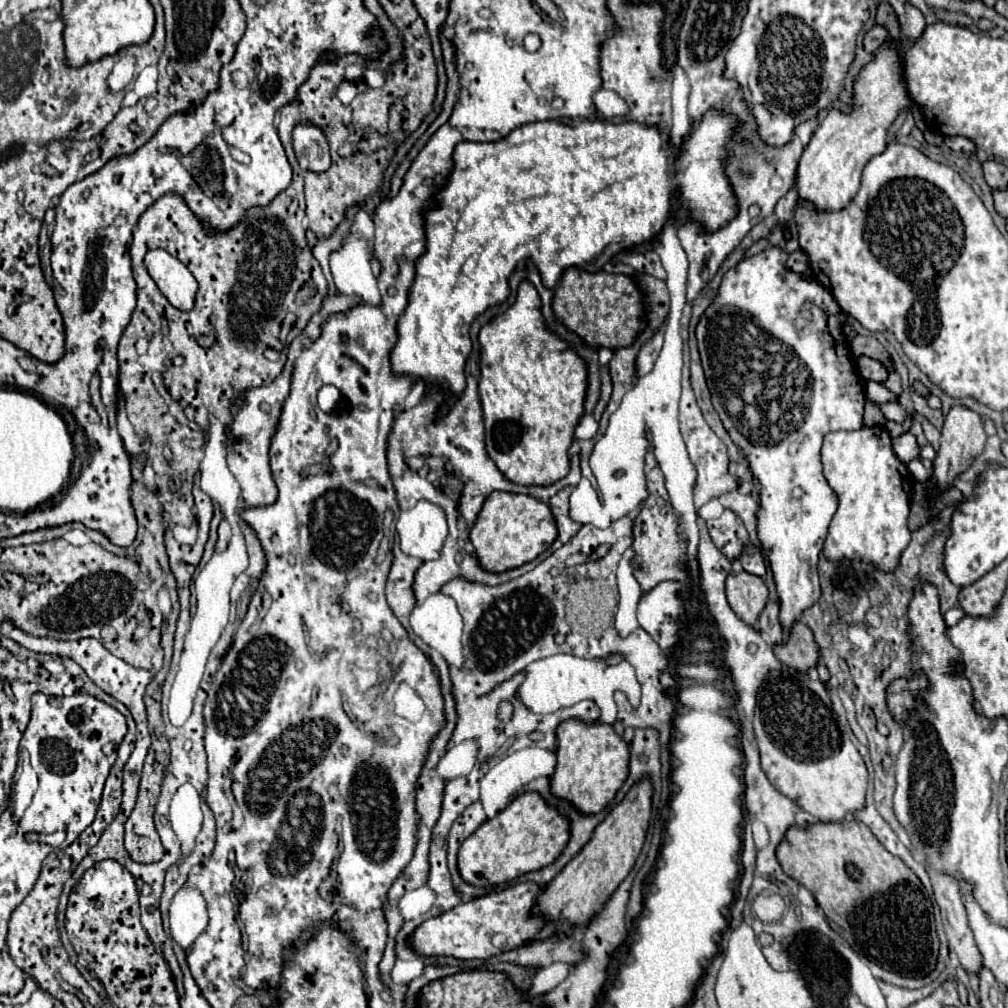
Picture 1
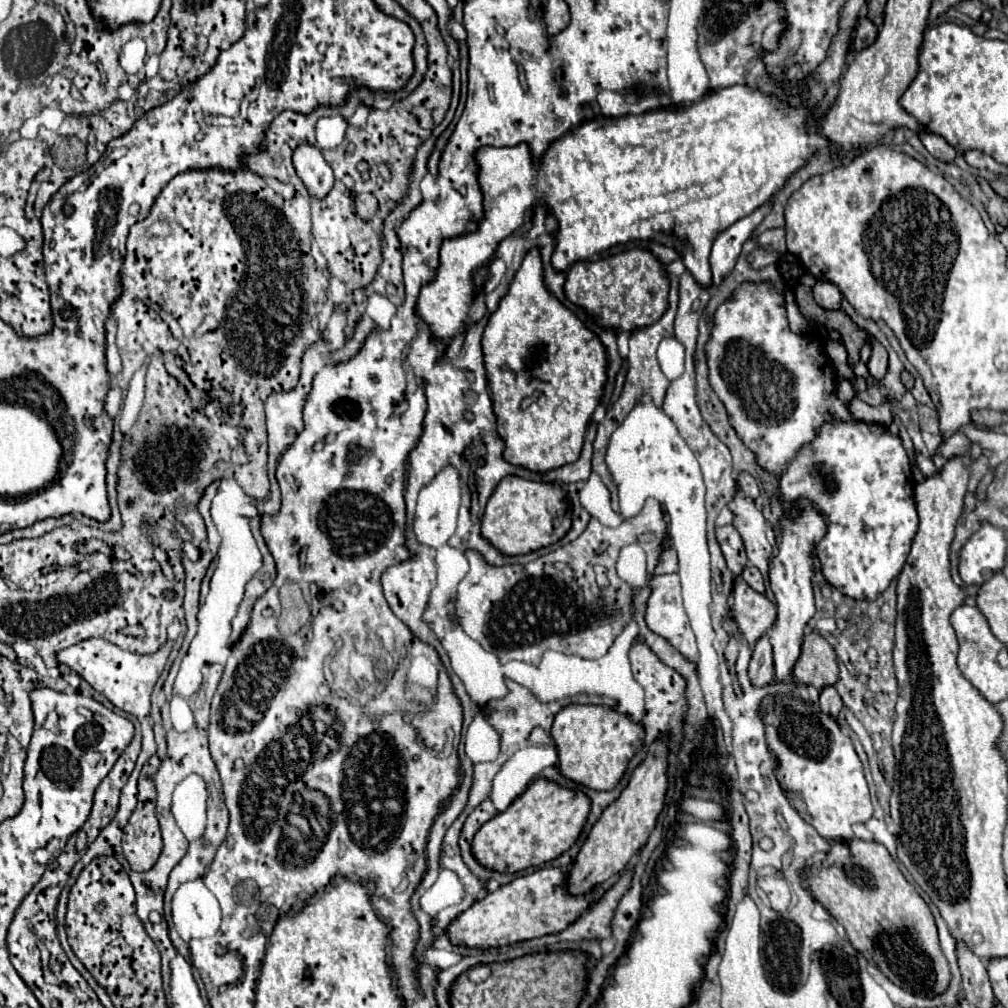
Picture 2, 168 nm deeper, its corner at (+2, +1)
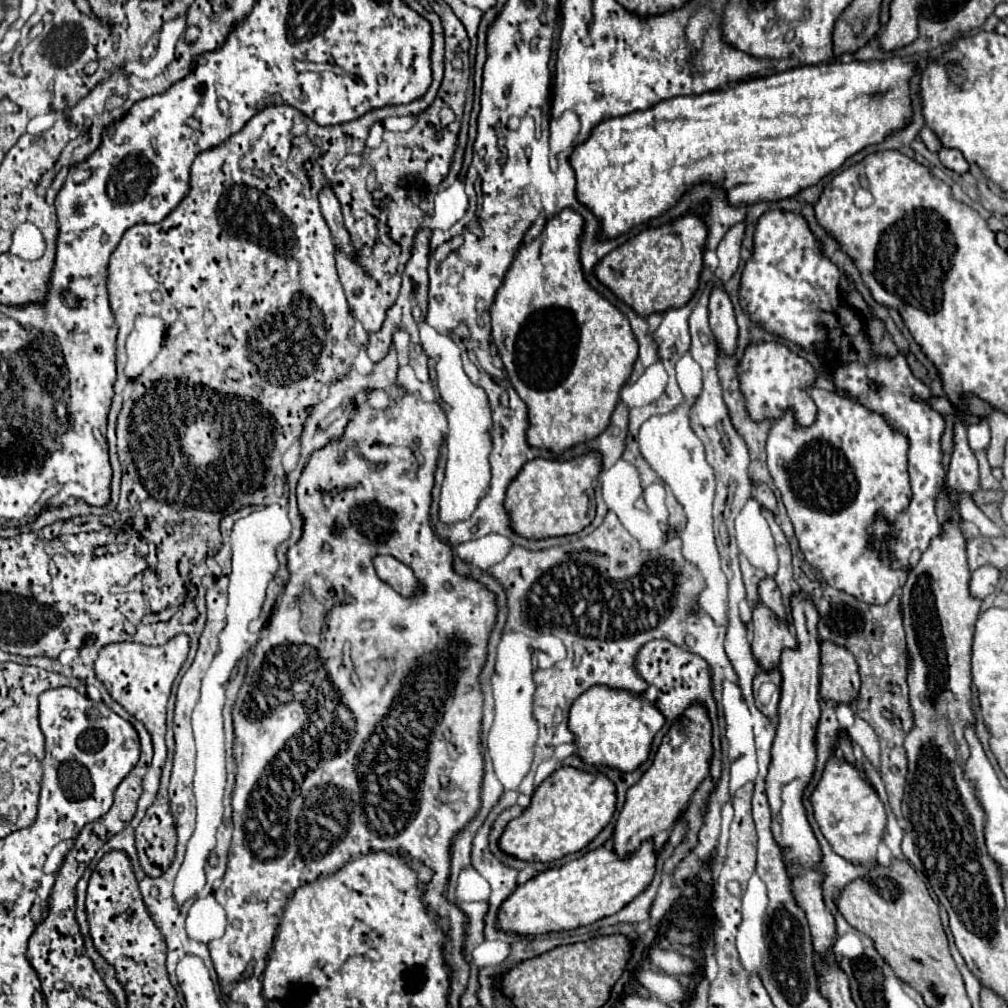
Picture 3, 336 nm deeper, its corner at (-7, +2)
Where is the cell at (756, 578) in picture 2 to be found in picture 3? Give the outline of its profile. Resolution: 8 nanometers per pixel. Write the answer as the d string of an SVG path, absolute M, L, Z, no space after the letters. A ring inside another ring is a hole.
M766 577L758 583L758 595L760 595L760 601L764 605L768 605L780 619L786 617L786 611L784 611L784 605L782 605L782 599L780 599L780 589L778 585L774 583L774 579Z

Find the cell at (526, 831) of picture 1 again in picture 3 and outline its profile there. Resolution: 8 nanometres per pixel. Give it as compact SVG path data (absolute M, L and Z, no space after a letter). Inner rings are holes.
M560 767L536 787L530 807L506 825L498 845L506 855L522 861L556 861L586 847L612 819L614 807L616 789L610 779L600 773L592 775L574 767Z

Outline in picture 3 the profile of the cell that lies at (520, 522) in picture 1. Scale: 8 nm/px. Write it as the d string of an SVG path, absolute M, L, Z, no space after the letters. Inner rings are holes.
M588 453L572 461L528 461L506 491L504 509L508 513L510 527L514 529L514 533L526 539L546 539L580 533L588 525L592 477L596 479L598 473L600 457L596 453Z

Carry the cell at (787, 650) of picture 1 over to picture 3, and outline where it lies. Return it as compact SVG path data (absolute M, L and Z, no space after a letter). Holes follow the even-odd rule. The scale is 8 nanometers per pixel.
M822 641L820 695L834 703L852 703L860 689L860 675L854 655L832 641Z

